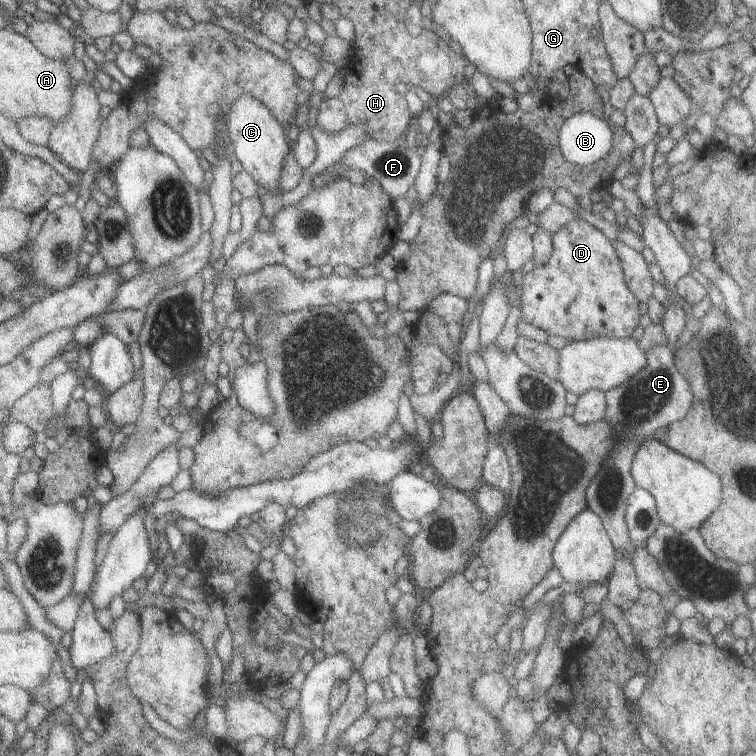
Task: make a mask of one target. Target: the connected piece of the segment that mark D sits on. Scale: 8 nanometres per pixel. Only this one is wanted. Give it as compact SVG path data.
M575 218L551 235L549 242L550 252L545 263L533 266L533 270L523 274L521 282L518 282L518 286L521 287L520 320L547 333L551 332L551 326L555 324L555 316L561 316L569 327L574 327L574 320L583 318L585 330L596 337L628 338L639 325L639 304L625 285L619 260L610 244L611 240L597 228Z

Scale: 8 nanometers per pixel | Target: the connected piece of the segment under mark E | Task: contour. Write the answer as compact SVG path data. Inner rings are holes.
M654 345L644 352L646 366L641 368L629 381L603 392L605 411L602 417L612 425L615 439L608 456L601 462L597 473L587 484L584 500L586 508L591 510L601 522L610 544L617 557L625 556L630 560L634 550L629 543L624 524L624 507L627 496L636 488L629 475L630 461L635 450L657 431L671 422L685 416L692 400L692 391L683 371L674 365L671 346Z

